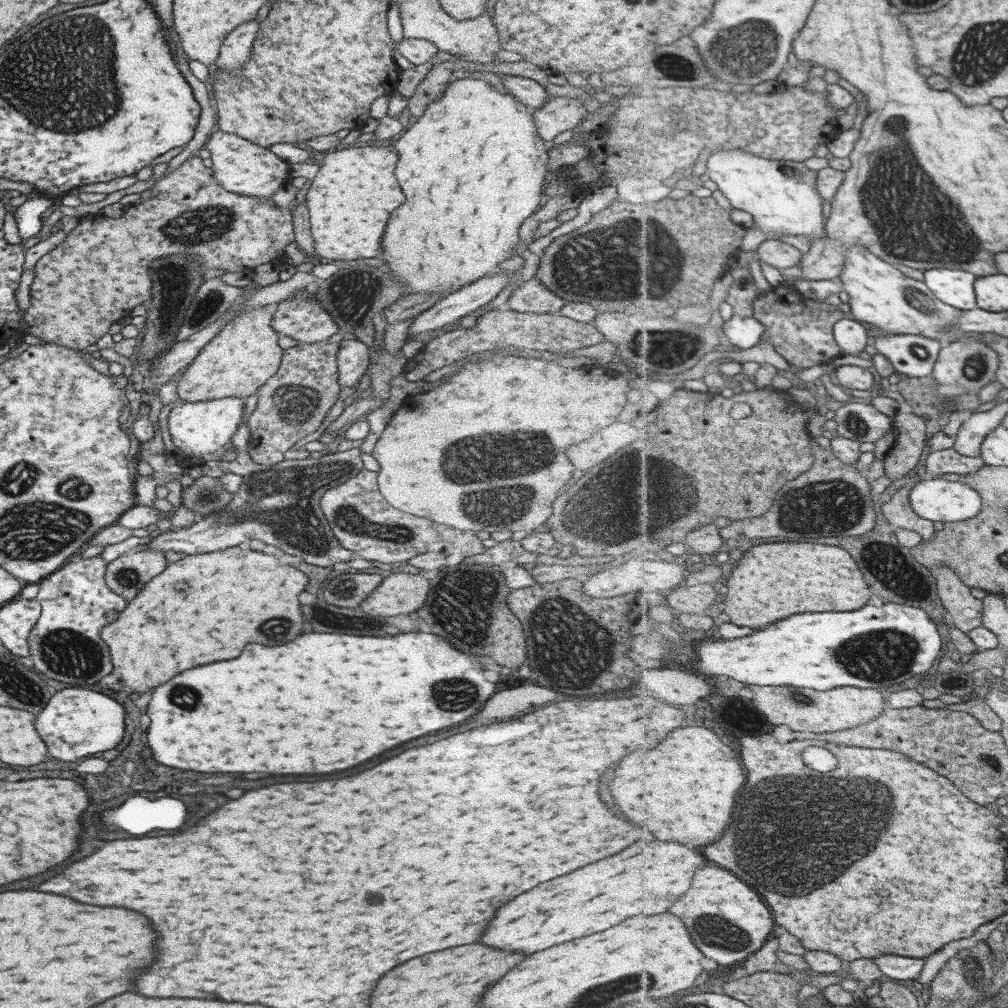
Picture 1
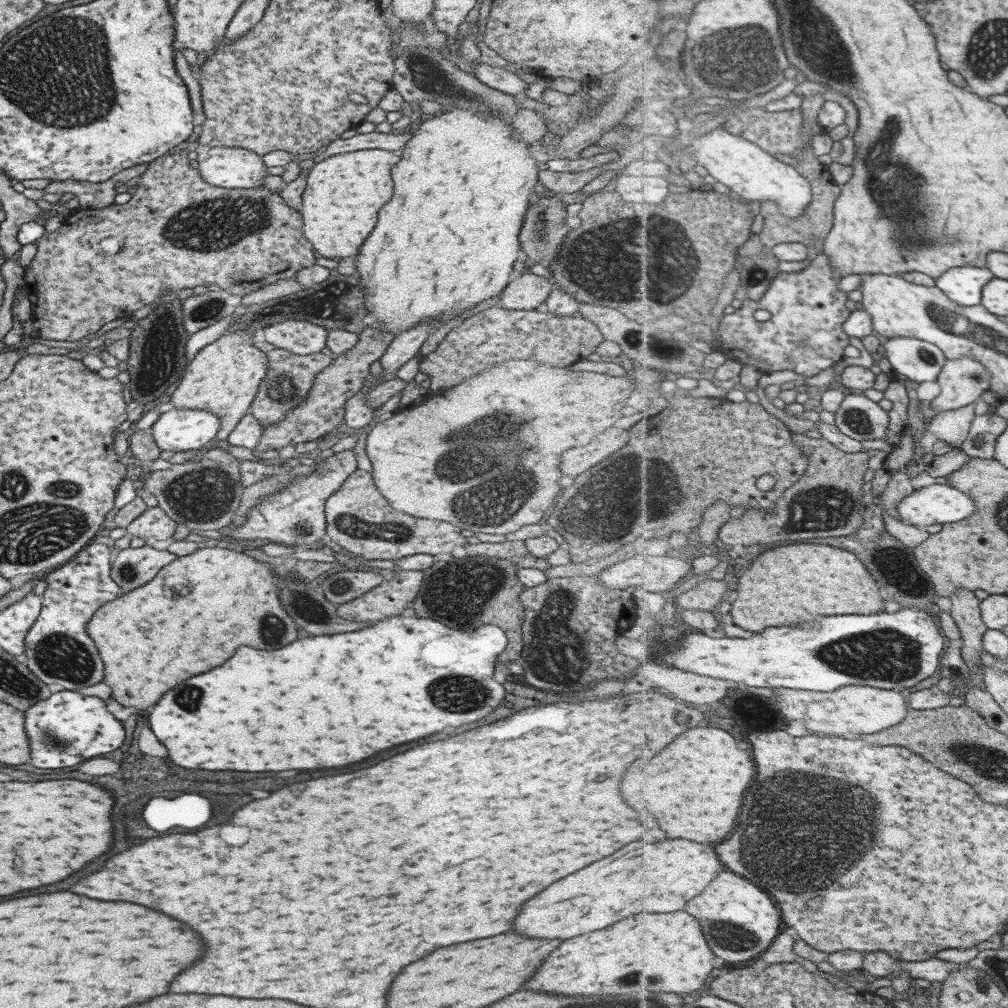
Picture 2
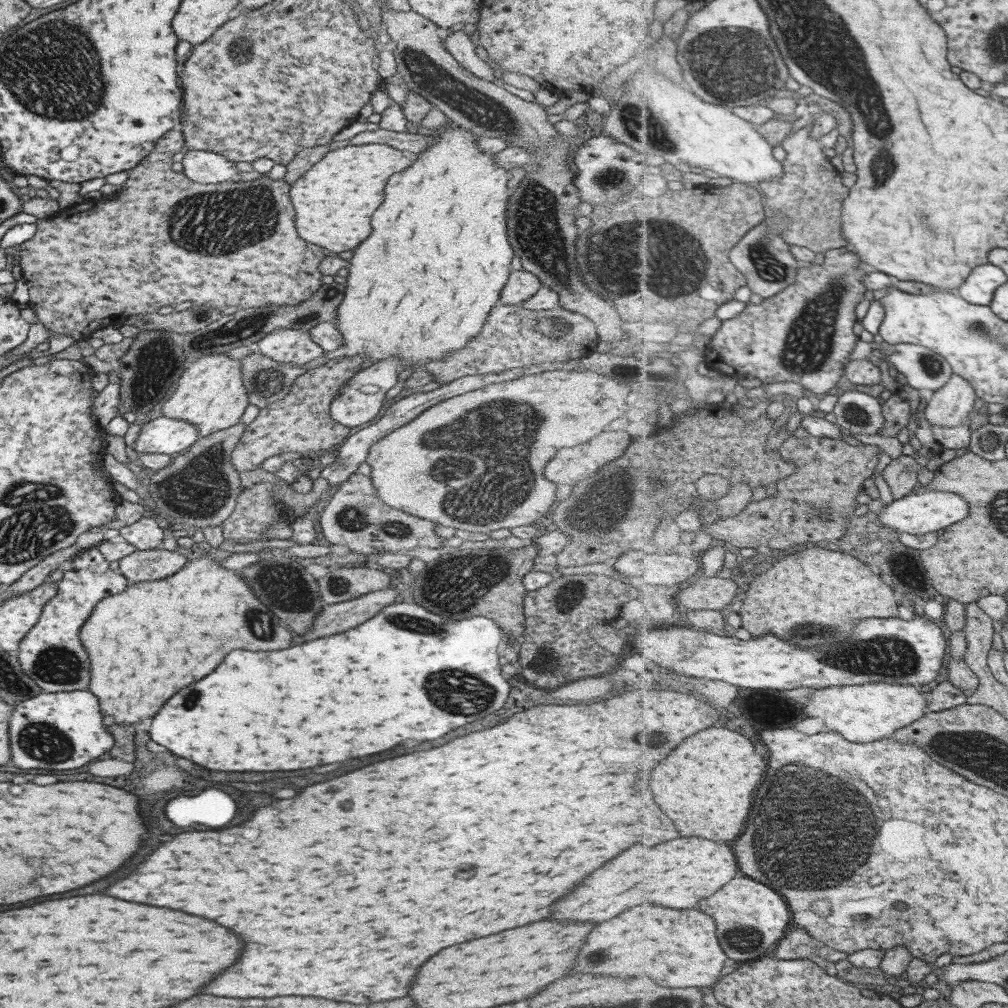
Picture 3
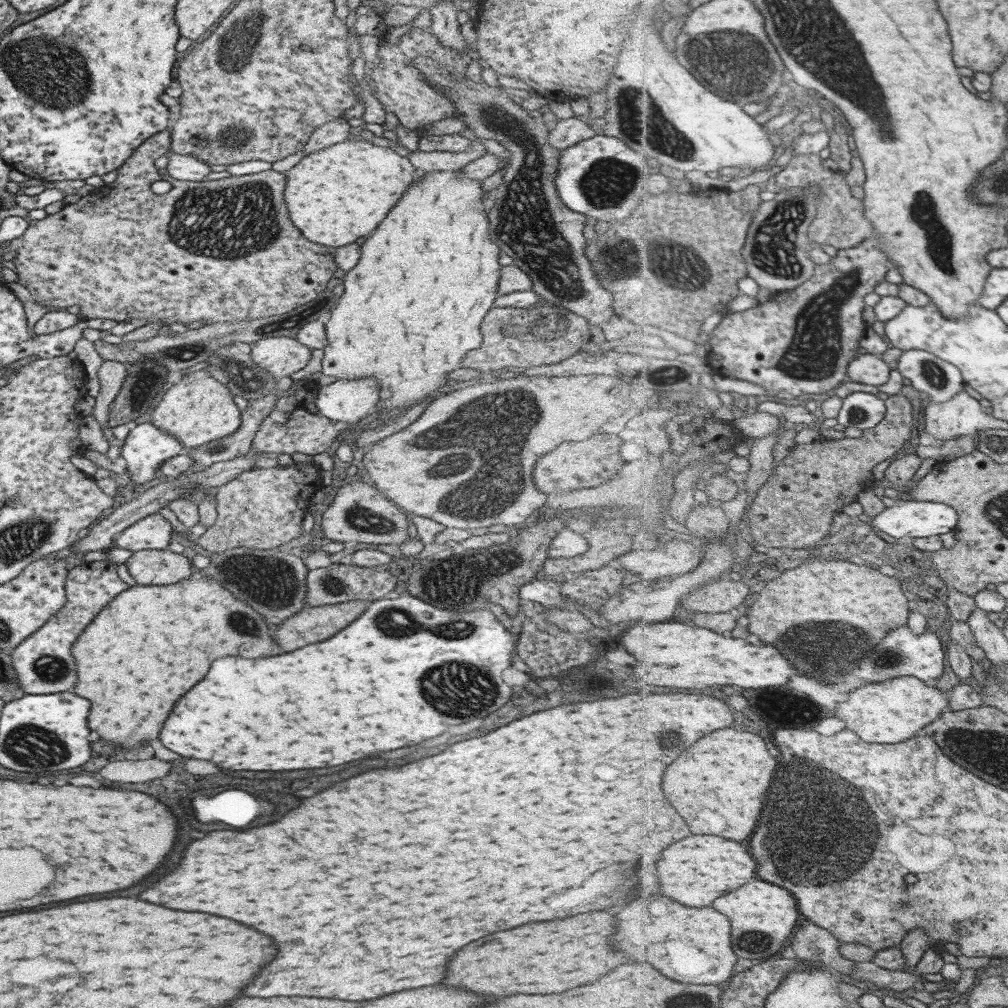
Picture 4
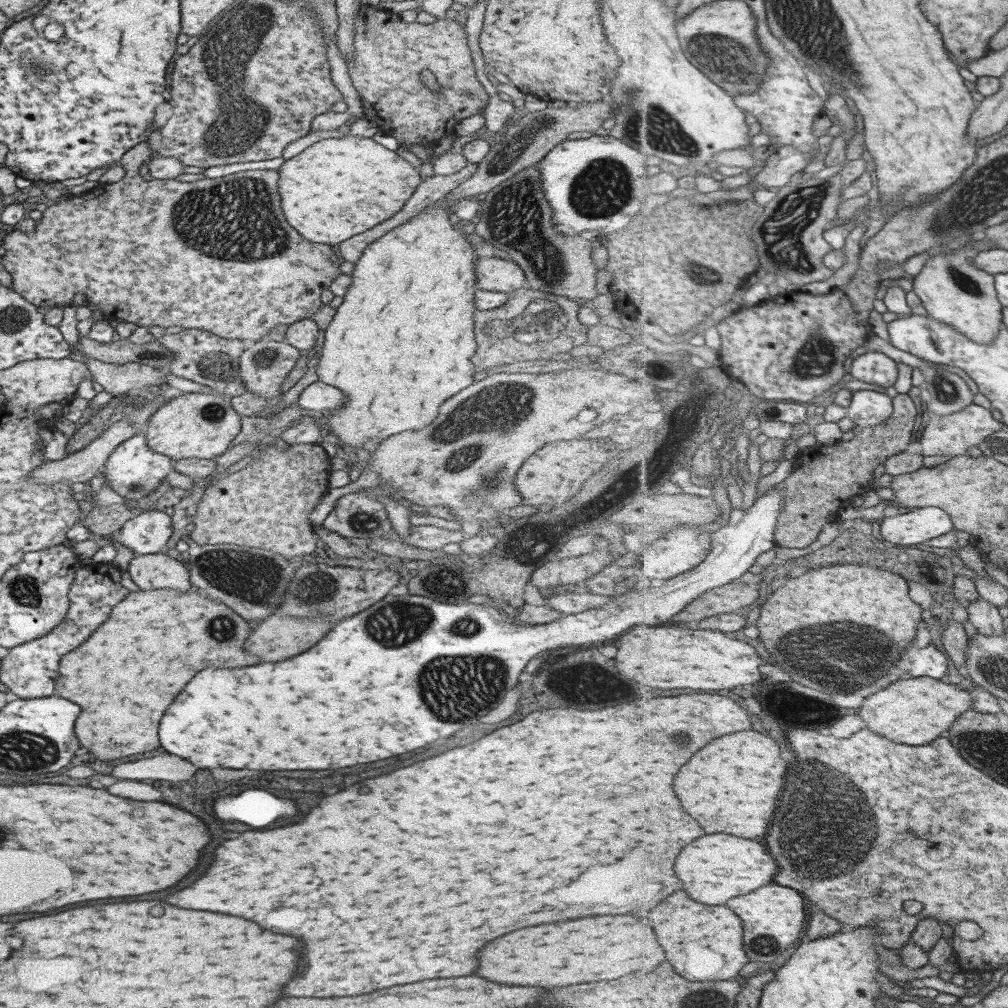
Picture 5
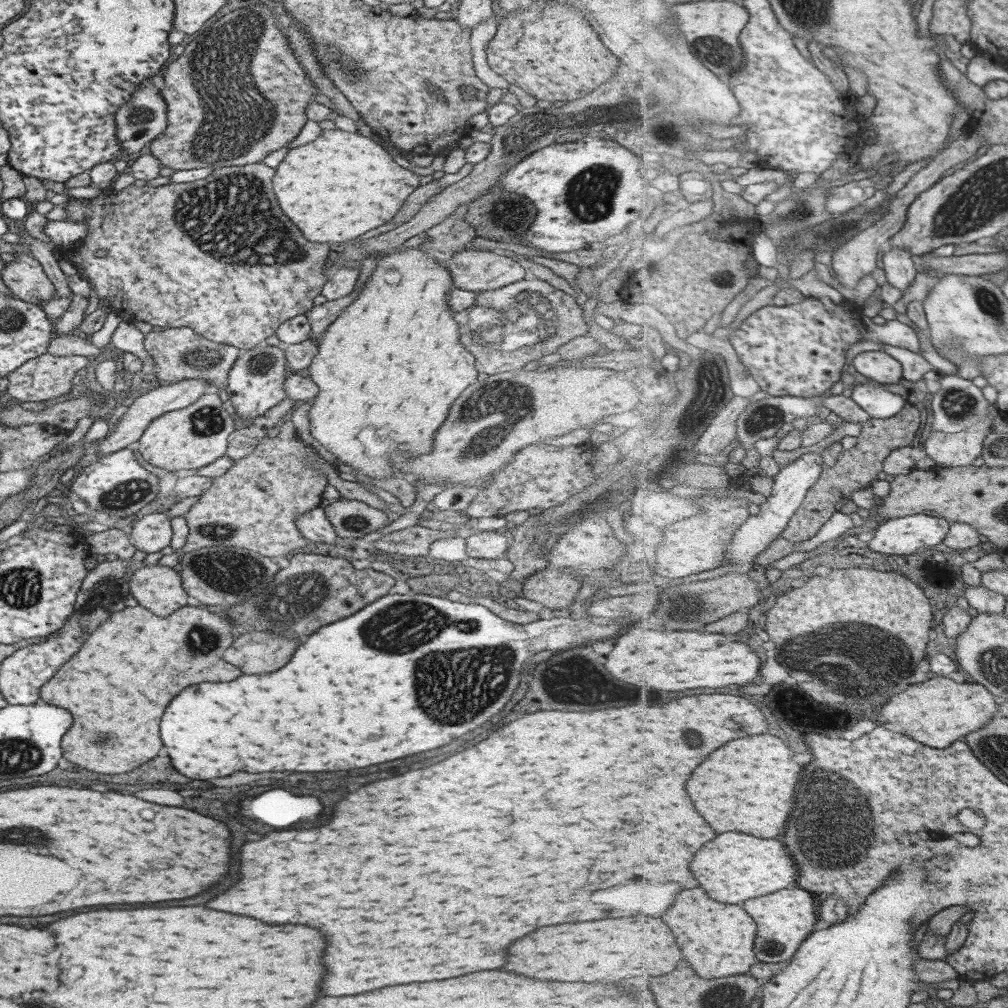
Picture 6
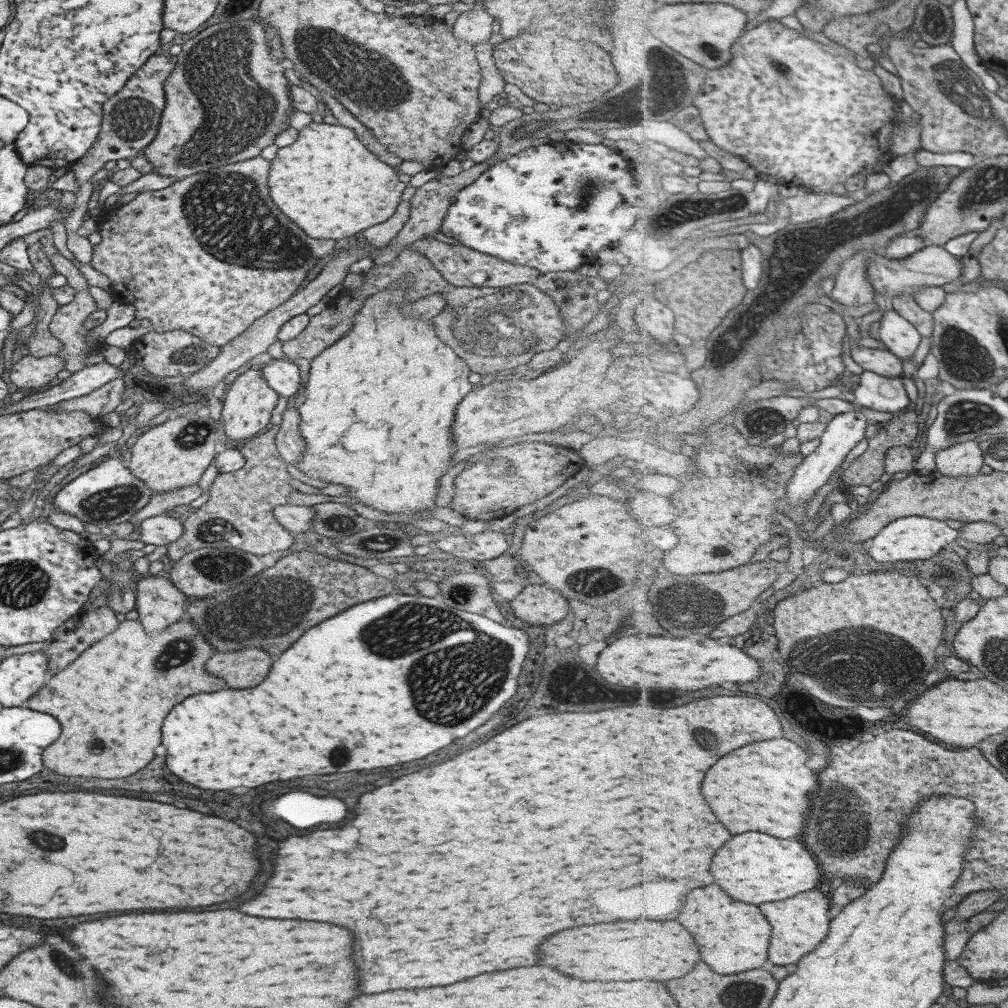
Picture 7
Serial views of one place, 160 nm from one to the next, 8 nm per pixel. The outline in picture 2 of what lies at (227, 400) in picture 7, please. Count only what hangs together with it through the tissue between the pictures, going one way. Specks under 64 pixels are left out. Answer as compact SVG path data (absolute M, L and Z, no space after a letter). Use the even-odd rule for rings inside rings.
M286 320L263 328L263 340L299 356L317 355L325 346L327 329L305 320Z

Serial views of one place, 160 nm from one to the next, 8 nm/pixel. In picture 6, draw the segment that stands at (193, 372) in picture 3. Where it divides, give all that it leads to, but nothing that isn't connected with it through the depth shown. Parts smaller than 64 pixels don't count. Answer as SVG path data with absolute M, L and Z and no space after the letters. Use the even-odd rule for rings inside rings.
M216 391L201 395L193 404L171 410L156 417L141 433L136 440L134 448L141 454L141 458L157 466L157 469L170 470L195 470L205 466L227 454L226 444L228 434L234 430L231 414L225 411L226 402Z

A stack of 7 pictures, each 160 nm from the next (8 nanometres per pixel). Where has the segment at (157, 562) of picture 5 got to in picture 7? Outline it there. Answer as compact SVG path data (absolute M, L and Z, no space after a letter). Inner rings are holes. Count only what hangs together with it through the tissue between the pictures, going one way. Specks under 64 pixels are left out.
M146 574L135 583L135 612L140 625L147 634L157 633L174 624L175 621L184 618L184 606L189 597L175 588L167 578Z

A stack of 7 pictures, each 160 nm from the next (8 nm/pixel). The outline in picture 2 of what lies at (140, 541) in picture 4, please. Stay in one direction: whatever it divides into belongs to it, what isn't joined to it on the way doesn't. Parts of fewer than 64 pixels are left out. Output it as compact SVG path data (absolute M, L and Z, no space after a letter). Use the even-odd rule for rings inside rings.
M149 507L137 515L126 527L127 535L143 540L169 539L175 532L176 522L159 507Z

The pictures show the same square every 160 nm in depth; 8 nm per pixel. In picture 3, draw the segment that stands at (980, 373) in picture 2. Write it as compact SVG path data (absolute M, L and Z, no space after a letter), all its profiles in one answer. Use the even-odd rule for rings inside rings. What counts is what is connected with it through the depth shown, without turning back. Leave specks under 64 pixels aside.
M955 373L943 389L935 392L924 414L932 426L957 427L970 420L975 402L975 387Z

